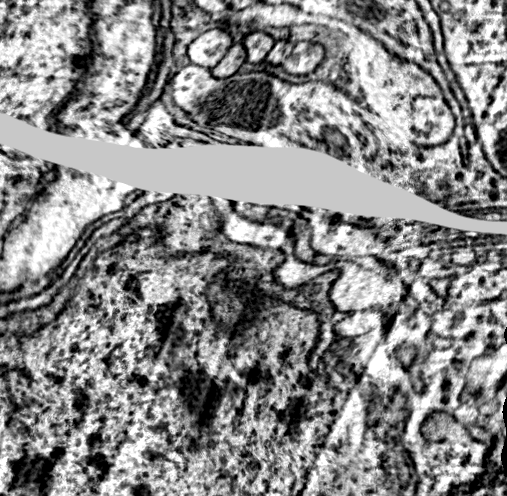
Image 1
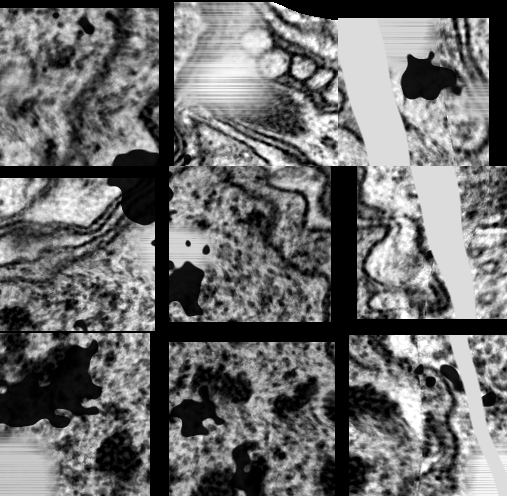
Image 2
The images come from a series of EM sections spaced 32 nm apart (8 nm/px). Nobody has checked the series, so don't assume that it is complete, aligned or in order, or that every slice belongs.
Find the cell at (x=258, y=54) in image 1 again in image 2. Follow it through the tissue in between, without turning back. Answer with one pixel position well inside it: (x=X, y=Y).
(x=301, y=68)

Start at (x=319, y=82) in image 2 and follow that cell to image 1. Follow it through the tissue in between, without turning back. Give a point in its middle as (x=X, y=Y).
(x=281, y=52)

